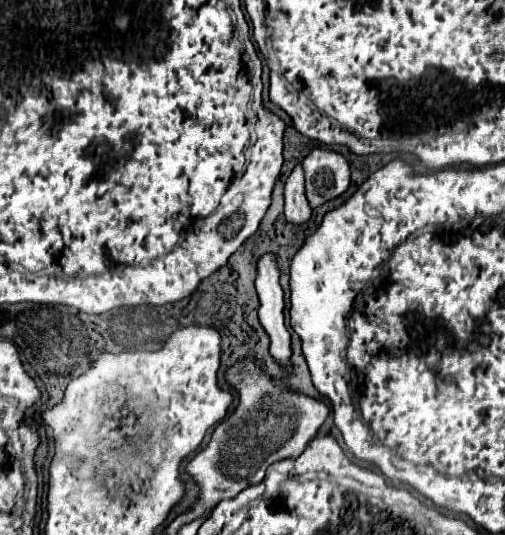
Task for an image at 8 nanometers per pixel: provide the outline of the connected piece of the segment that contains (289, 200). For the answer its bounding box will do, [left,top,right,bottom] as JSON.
[284,165,312,223]

